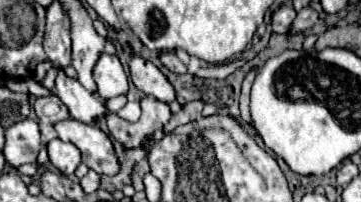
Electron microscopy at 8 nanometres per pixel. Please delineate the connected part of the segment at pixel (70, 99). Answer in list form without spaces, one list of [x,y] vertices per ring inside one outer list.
[[[59,68],[57,78],[55,78],[55,94],[69,108],[69,112],[75,120],[93,124],[97,116],[105,114],[103,102],[99,98],[95,98],[91,92],[87,92],[75,78],[65,76],[63,68]]]

